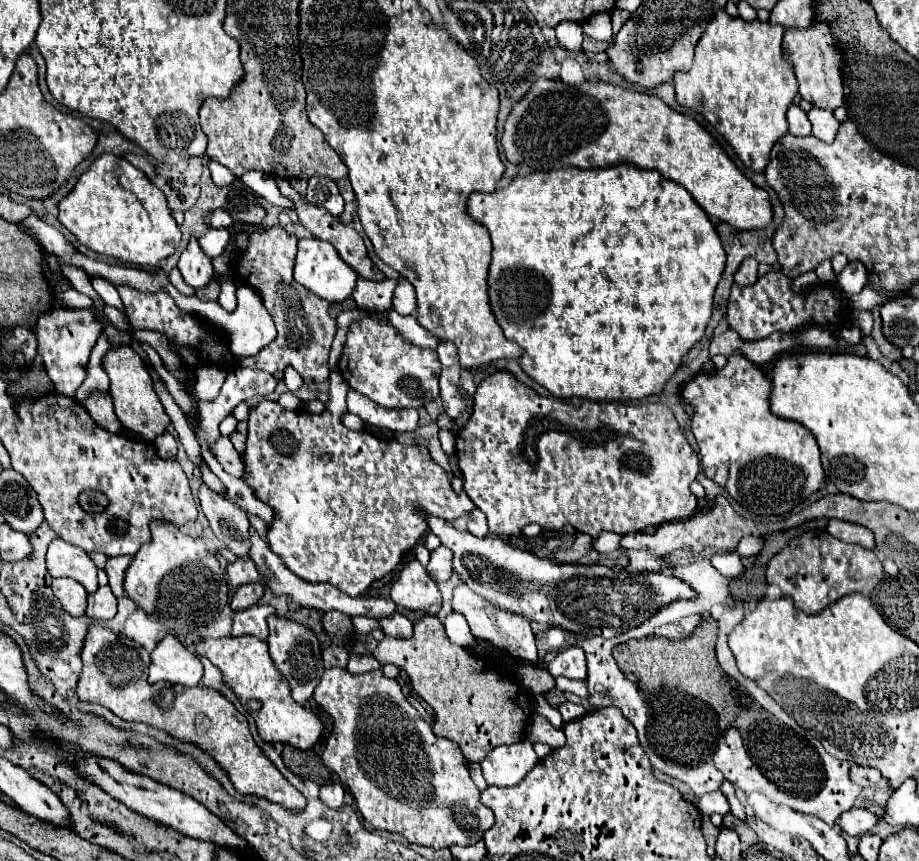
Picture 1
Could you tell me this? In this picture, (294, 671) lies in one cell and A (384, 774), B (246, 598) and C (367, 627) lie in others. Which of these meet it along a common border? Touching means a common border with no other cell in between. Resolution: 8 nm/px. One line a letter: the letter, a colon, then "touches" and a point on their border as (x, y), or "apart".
A: touches (317, 683)
B: apart
C: apart

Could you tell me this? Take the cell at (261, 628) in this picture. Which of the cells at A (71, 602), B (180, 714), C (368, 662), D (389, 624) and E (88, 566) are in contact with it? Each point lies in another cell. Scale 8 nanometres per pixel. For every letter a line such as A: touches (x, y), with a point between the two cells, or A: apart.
A: apart
B: apart
C: apart
D: apart
E: apart

